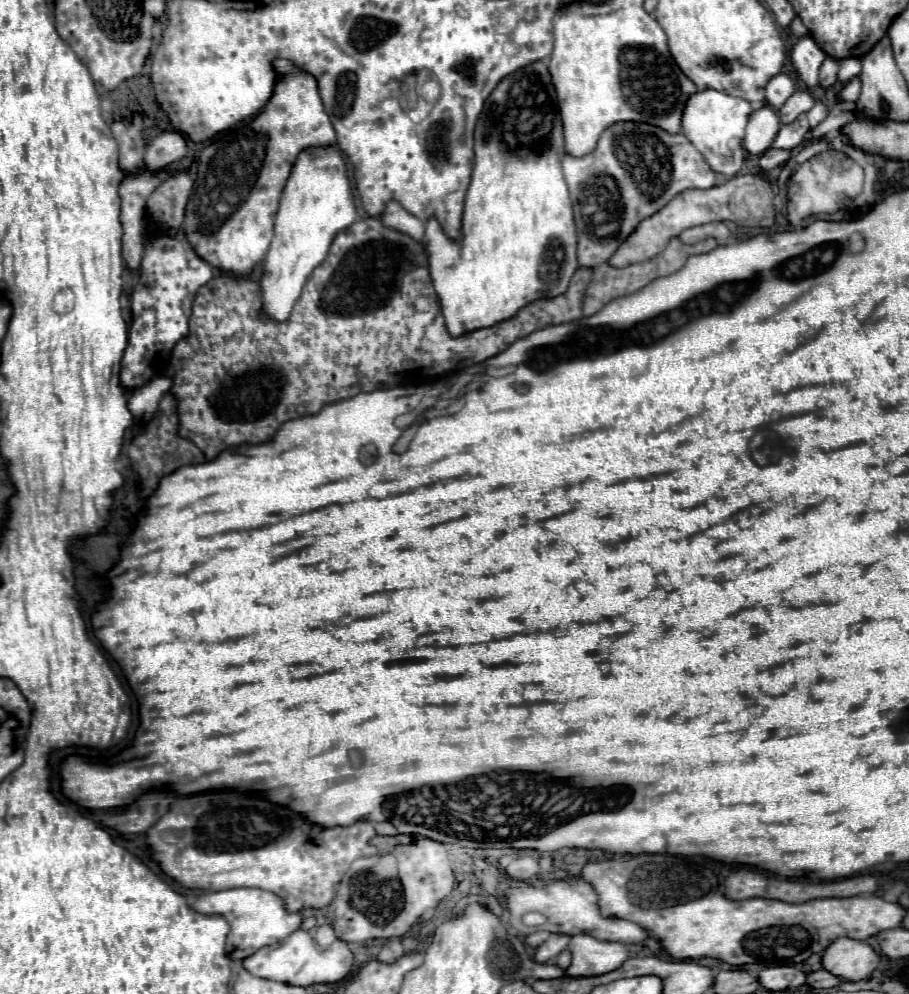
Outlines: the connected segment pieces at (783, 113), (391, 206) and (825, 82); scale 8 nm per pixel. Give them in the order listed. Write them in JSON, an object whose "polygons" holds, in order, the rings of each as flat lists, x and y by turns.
{"polygons":[[[796,91,778,111,778,117,780,117,780,123,782,125,788,125,792,123,800,113,806,113,814,107,814,97,808,93,808,91]],[[390,201,384,209,384,213,380,215,382,223,394,231,400,231,404,235,410,235,414,241,422,241,424,239,424,223,414,217,412,213,408,213,406,209,402,209,402,205,398,201]],[[826,57,824,65,820,67,820,87,830,89,838,79,838,61,832,57]]]}

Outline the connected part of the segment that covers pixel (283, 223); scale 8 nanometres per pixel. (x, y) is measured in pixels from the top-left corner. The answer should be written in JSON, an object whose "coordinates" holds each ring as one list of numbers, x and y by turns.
{"coordinates":[[316,147,300,153,292,175,280,197,274,223,274,237,264,261,260,279,262,309,260,313,272,321,286,321,298,301,306,279,328,257,332,241,358,219,352,187,346,175,342,155,334,147]]}

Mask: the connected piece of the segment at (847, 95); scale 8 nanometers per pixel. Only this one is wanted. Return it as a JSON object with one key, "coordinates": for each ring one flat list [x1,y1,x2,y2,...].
{"coordinates":[[852,79,842,91,840,91,840,99,842,101,856,101,860,97,860,83,856,83,856,79]]}

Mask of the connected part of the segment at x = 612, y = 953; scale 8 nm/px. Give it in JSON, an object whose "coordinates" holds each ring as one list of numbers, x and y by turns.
{"coordinates":[[574,935,570,945,572,963,566,969,570,977,590,977,618,969,628,959,628,949,618,941,600,941,592,935]]}

